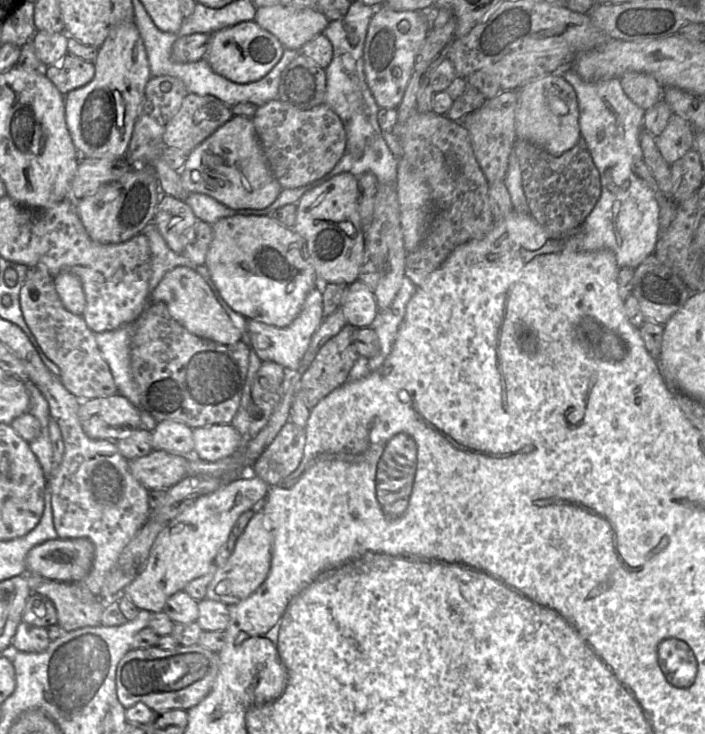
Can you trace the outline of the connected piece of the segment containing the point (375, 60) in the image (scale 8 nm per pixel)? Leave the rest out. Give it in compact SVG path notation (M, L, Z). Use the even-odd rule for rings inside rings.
M382 5L376 8L365 38L363 60L366 82L379 107L397 108L400 104L436 11L433 6L428 11L395 11Z

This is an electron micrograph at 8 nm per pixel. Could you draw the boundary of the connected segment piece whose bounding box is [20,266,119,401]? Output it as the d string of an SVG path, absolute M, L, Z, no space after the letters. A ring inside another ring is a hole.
M46 267L28 268L20 291L20 306L24 320L42 351L60 368L60 379L69 392L80 401L119 393L94 332L89 329L83 316L75 315L63 306L55 289L53 277Z

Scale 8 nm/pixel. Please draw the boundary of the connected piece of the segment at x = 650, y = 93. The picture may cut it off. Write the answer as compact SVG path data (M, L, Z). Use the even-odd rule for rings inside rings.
M627 72L620 81L625 94L645 111L663 99L664 88L649 74Z

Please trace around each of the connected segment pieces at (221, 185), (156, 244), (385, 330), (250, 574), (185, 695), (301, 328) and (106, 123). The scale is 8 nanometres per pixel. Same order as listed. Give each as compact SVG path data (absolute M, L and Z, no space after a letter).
M233 115L188 153L180 178L187 193L206 194L232 209L264 209L282 190L269 168L252 117L245 116Z
M150 222L141 233L148 238L151 250L151 276L145 308L147 309L153 303L152 293L154 289L167 272L178 266L193 268L198 265L184 254L176 253L170 249L153 222Z
M404 275L401 286L392 303L386 309L377 310L376 317L370 326L378 337L379 352L371 358L359 355L357 362L361 359L369 361L371 371L380 367L392 349L399 325L405 315L406 305L415 291L416 285Z
M263 511L255 513L236 542L233 553L225 565L219 567L207 587L206 599L226 605L238 604L254 593L266 580L272 560L272 534L264 524Z
M199 644L179 645L172 650L164 650L158 646L134 648L123 656L117 666L117 697L125 709L141 702L157 714L172 709L188 710L209 694L218 671L218 653Z
M319 283L307 294L297 317L286 327L277 327L257 320L248 320L248 331L253 346L262 361L273 361L285 369L296 369L307 351L310 341L323 318L322 283Z
M121 23L114 27L98 48L93 63L93 79L64 96L66 125L79 157L122 160L139 115L146 84L152 77L135 23Z

